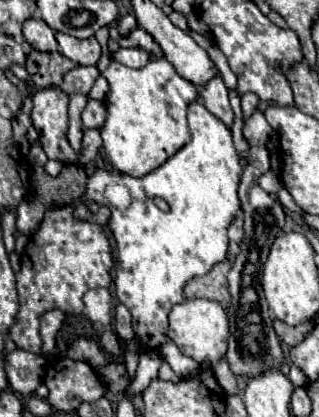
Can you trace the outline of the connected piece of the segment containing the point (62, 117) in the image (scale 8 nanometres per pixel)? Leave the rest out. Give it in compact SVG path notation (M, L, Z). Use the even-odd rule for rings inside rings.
M44 88L38 90L32 98L34 108L32 108L32 124L40 134L40 144L50 160L56 160L60 164L78 164L78 154L70 148L66 132L68 132L68 94L62 92L60 88Z

